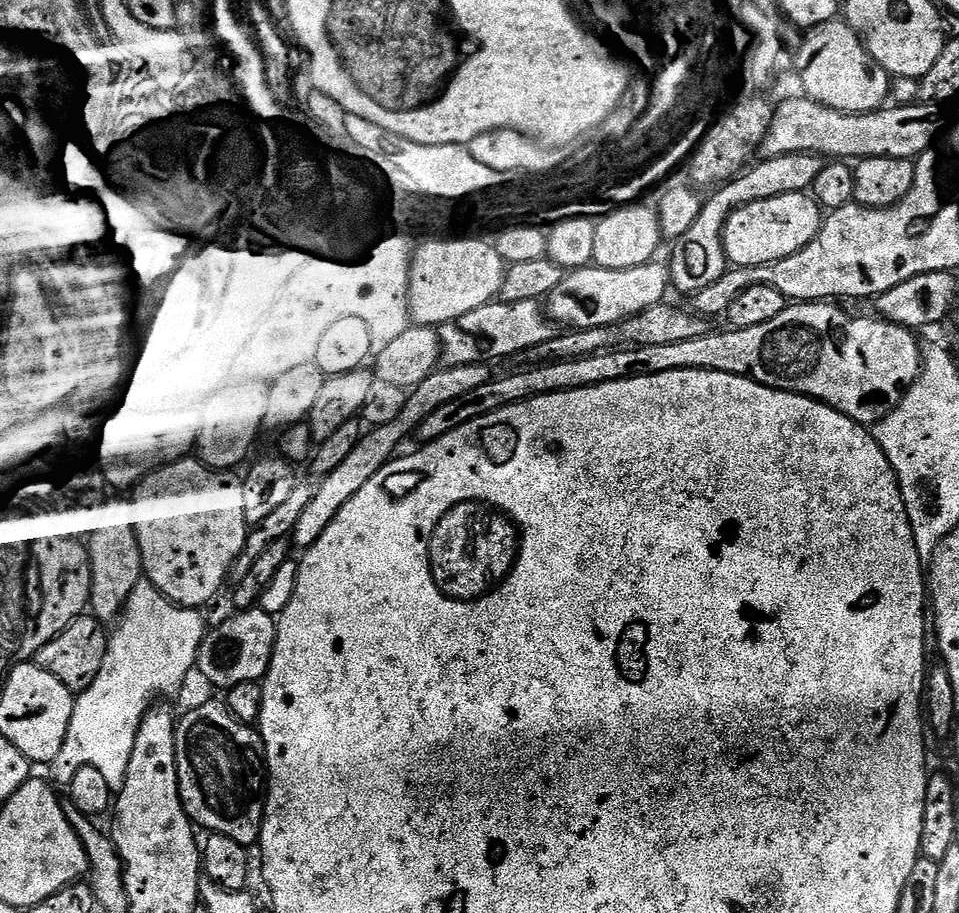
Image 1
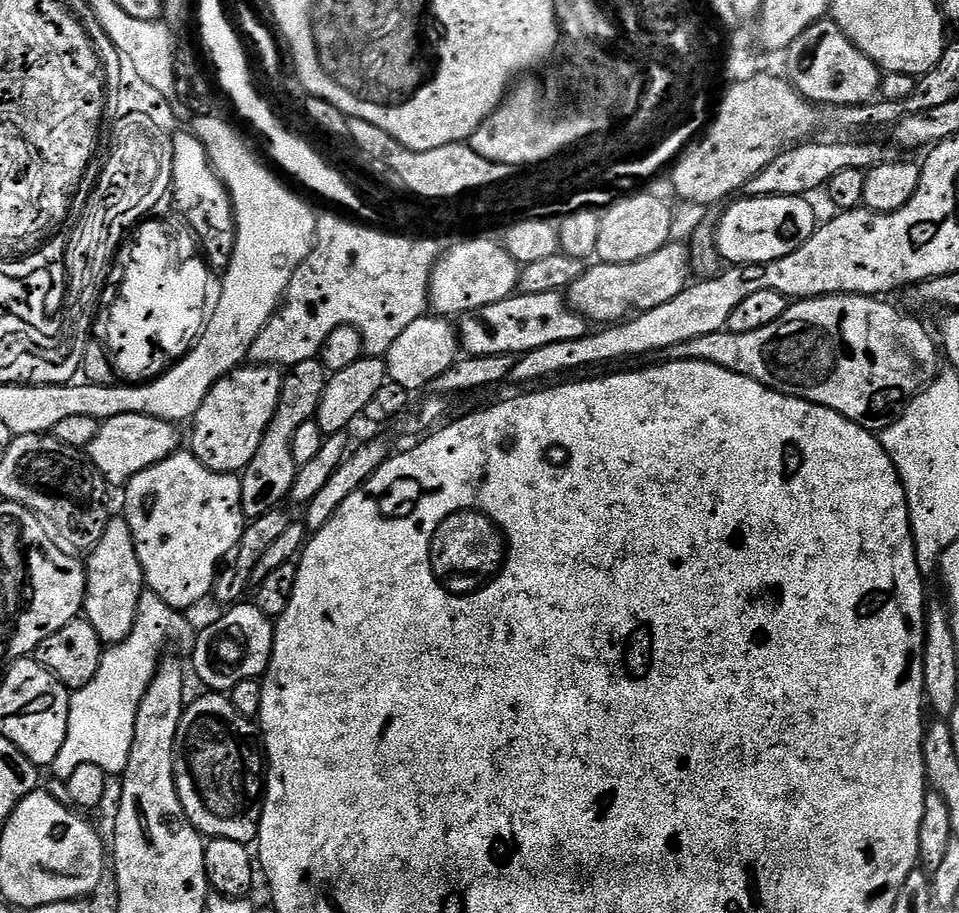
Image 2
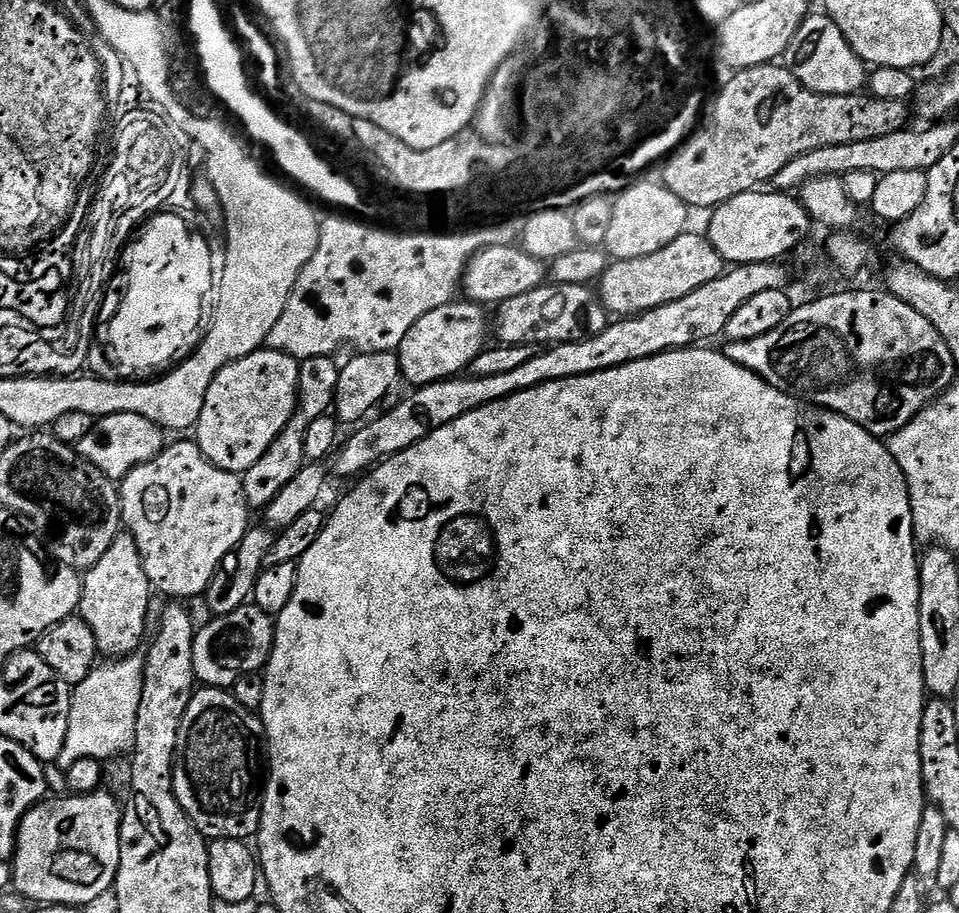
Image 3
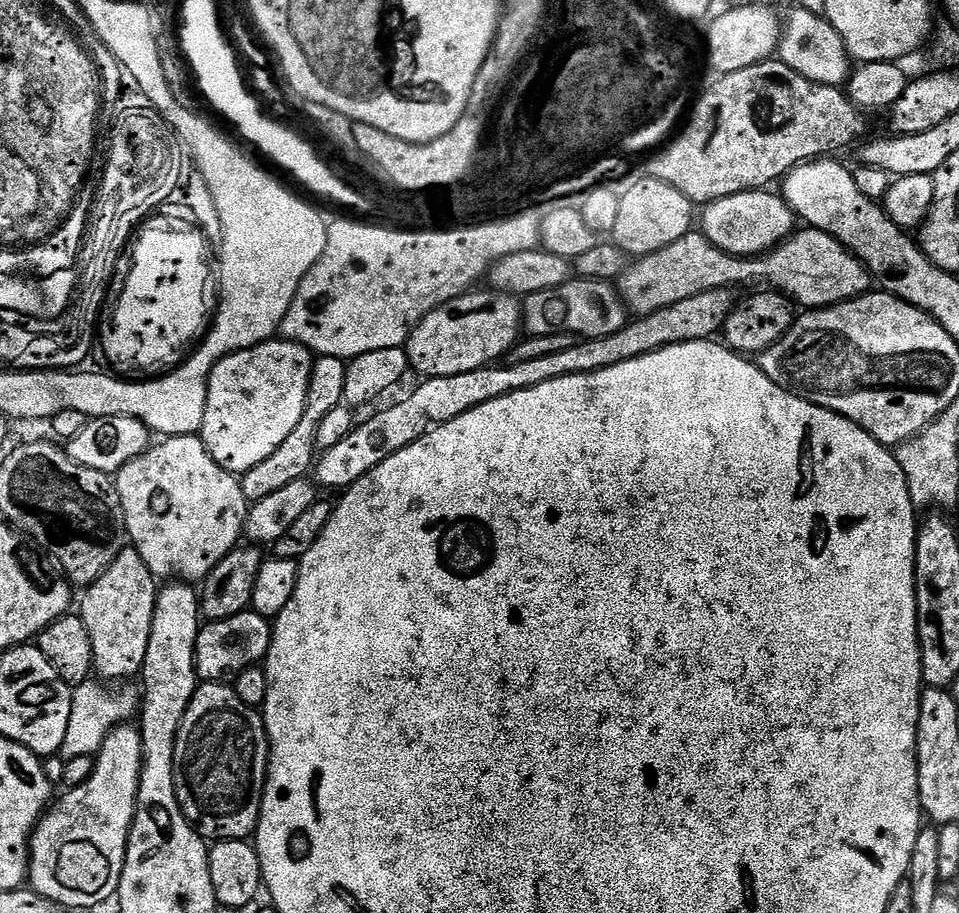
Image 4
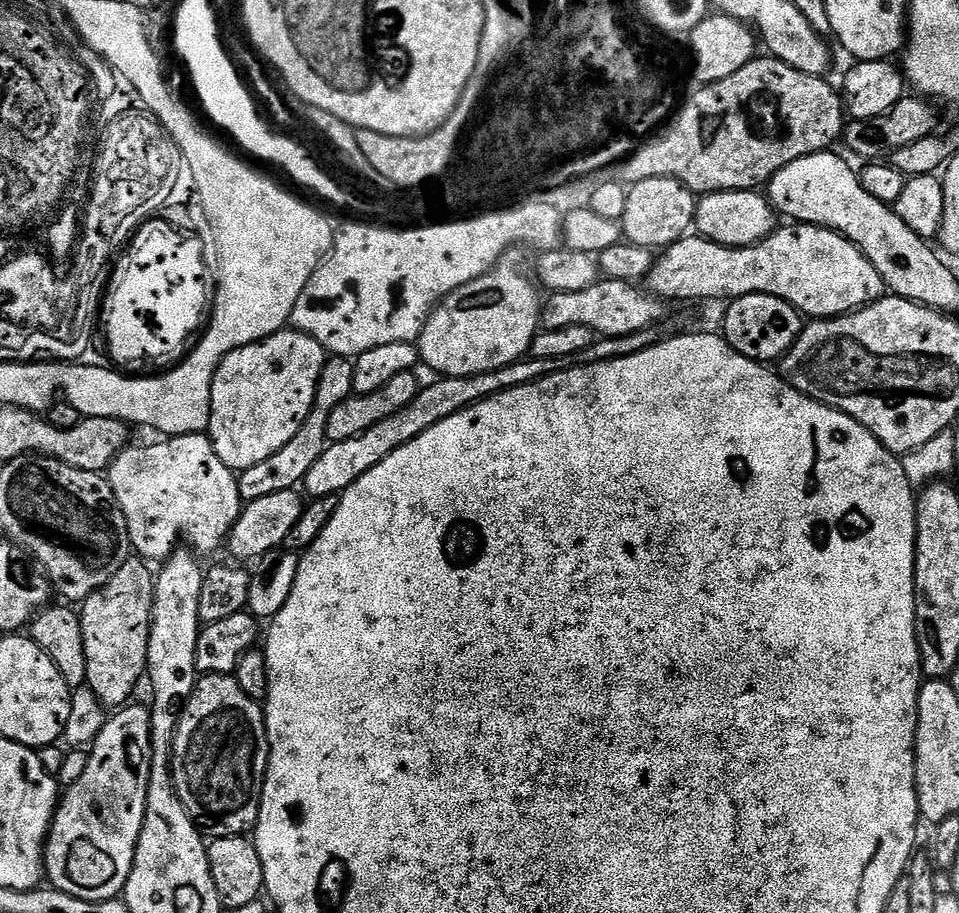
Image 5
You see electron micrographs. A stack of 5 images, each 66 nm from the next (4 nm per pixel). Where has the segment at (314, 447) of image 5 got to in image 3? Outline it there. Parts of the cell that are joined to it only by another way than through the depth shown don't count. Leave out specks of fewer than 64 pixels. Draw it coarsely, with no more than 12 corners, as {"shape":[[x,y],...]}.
{"shape":[[300,361],[296,409],[243,473],[249,509],[267,508],[304,468],[306,430],[336,402],[341,365]]}

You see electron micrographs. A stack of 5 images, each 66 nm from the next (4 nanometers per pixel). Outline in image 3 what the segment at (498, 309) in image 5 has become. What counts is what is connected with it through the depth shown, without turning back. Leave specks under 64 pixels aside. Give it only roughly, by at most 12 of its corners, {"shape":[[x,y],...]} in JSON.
{"shape":[[453,302],[422,314],[398,349],[412,386],[471,369],[489,313]]}

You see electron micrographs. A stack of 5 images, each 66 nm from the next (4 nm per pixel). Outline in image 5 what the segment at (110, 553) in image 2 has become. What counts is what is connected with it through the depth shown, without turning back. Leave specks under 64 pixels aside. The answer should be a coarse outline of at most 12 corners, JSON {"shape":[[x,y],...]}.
{"shape":[[131,556],[79,605],[105,709],[148,671],[153,569]]}

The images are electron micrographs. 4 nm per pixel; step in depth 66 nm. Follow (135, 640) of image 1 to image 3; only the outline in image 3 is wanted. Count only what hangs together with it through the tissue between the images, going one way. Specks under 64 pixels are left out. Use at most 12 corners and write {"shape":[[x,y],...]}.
{"shape":[[143,655],[97,663],[72,688],[58,761],[135,744]]}

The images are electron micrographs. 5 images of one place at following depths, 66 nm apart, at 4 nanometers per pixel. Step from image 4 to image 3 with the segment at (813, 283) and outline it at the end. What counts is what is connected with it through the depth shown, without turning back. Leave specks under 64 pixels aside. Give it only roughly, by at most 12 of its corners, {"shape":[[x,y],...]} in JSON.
{"shape":[[685,230],[642,258],[612,260],[598,299],[616,318],[678,302],[726,262]]}

